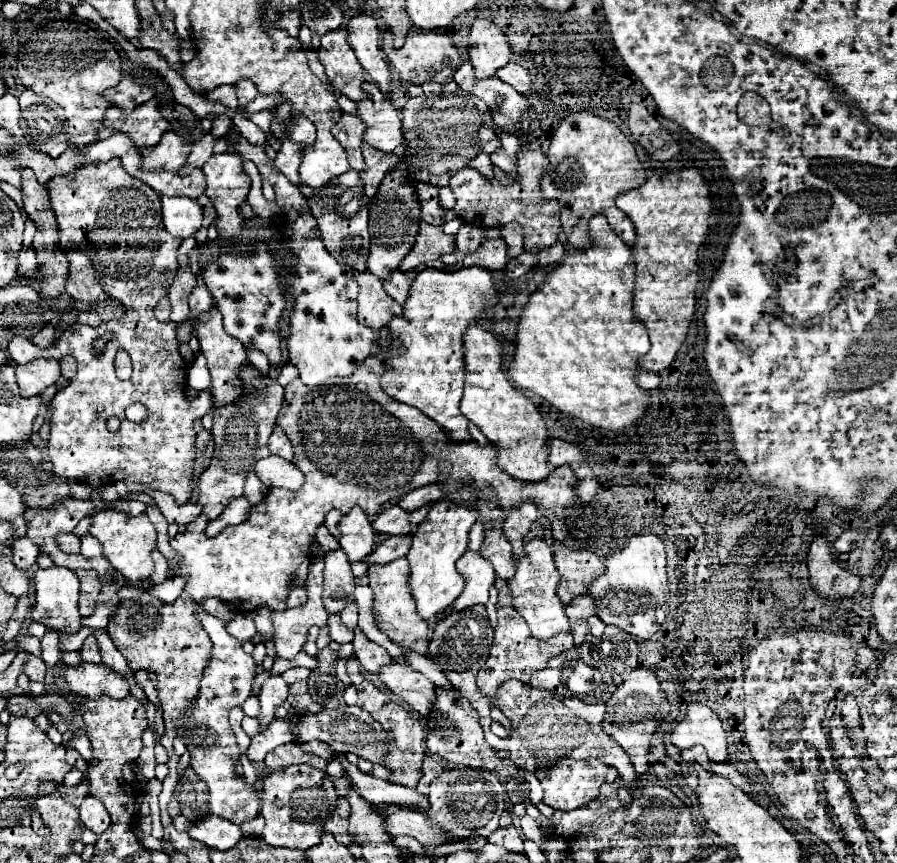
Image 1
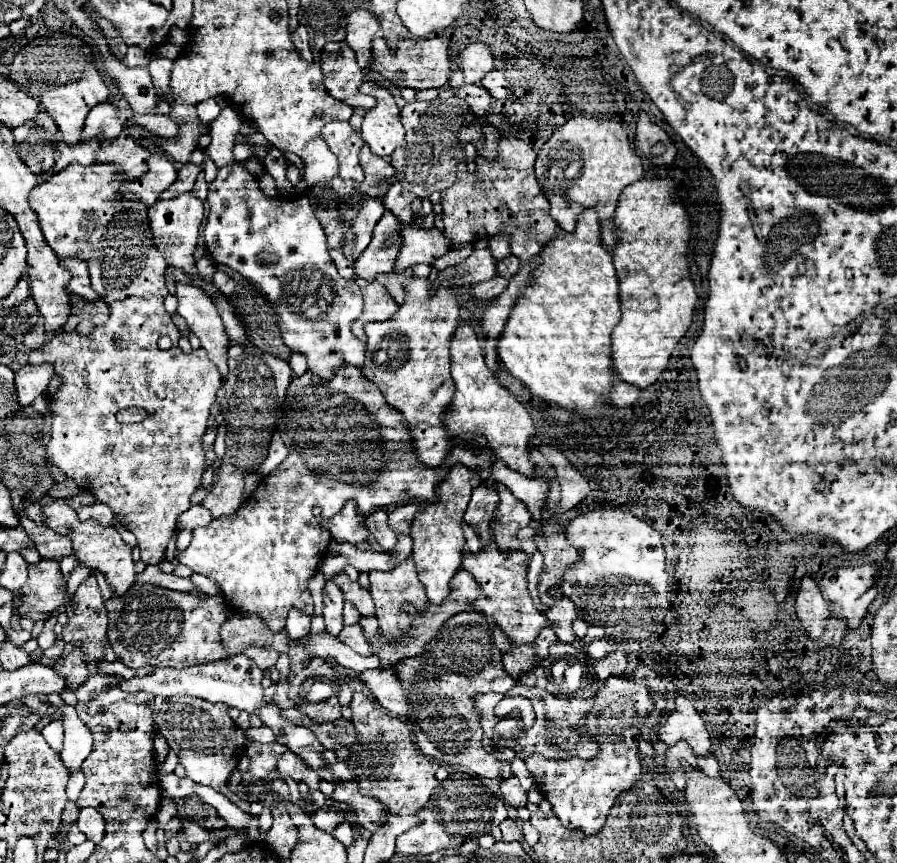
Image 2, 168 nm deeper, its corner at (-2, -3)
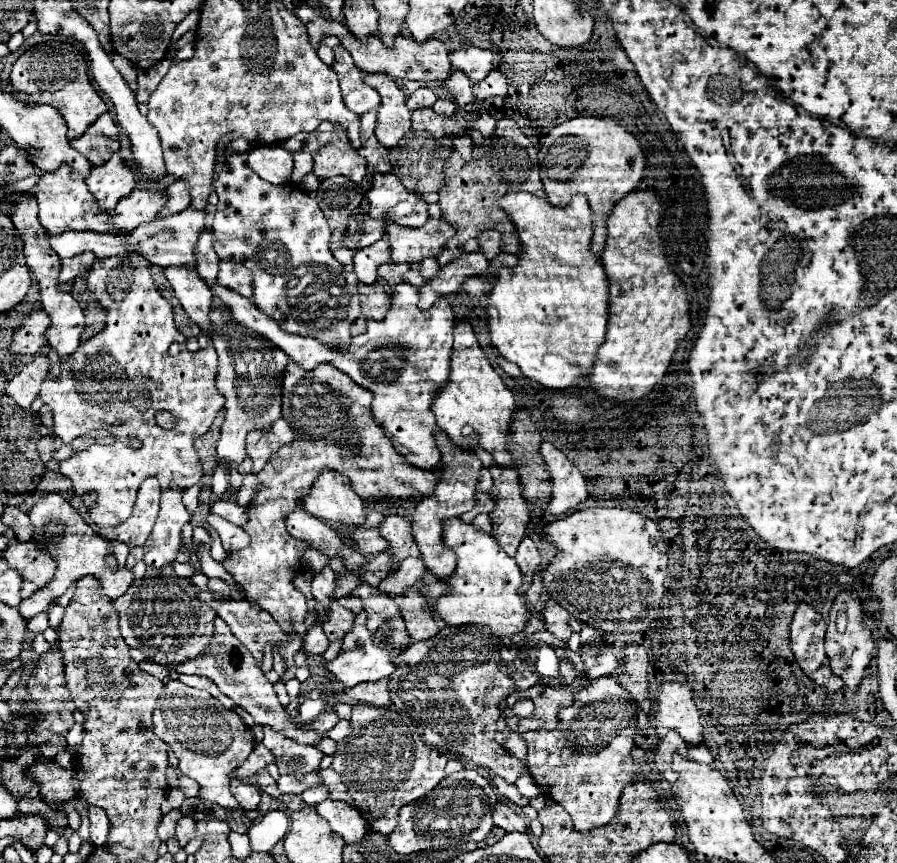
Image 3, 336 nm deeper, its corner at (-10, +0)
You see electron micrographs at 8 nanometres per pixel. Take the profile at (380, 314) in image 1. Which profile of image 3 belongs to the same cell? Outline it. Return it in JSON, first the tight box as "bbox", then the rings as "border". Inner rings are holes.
{"bbox":[350,281,390,335],"border":[[[378,281],[372,285],[358,285],[358,295],[360,295],[360,307],[362,313],[360,317],[352,323],[350,333],[352,335],[360,335],[366,331],[366,321],[368,319],[382,319],[386,315],[386,311],[390,309],[390,295],[388,295],[388,287],[386,283]]]}

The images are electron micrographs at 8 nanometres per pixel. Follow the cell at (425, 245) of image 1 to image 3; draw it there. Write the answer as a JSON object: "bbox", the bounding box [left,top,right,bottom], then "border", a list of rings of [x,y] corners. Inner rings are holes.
{"bbox":[386,217,456,263],"border":[[[432,217],[418,229],[388,223],[386,235],[390,241],[392,263],[420,263],[426,257],[436,257],[454,233],[456,229],[450,223]]]}

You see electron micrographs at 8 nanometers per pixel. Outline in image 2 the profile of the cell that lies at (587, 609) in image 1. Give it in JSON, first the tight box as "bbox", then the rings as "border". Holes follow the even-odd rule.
{"bbox":[546,598,578,644],"border":[[[562,598],[556,606],[552,606],[546,612],[546,616],[552,622],[552,630],[556,632],[558,640],[562,644],[574,644],[576,634],[572,630],[572,622],[574,622],[574,618],[578,618],[576,604],[570,598]]]}

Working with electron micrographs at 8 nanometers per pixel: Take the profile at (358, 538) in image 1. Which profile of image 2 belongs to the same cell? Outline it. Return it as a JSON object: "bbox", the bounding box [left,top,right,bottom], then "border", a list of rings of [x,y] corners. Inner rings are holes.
{"bbox":[324,502,370,546],"border":[[[346,502],[344,510],[336,514],[334,518],[330,518],[324,526],[332,532],[332,538],[336,542],[348,542],[354,546],[362,546],[370,534],[362,518],[358,516],[354,502]]]}

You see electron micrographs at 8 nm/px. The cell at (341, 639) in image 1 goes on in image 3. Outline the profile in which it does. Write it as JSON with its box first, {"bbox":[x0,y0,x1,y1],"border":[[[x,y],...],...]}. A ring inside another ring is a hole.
{"bbox":[312,565,336,607],"border":[[[328,565],[312,577],[312,595],[324,607],[330,603],[330,593],[334,591],[334,587],[336,587],[336,575]]]}

